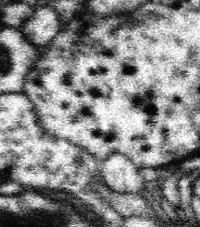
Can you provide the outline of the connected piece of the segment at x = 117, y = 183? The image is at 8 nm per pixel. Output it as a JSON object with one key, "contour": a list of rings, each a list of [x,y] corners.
{"contour":[[[110,153],[104,160],[101,176],[108,189],[116,193],[145,195],[149,184],[138,173],[136,166],[126,155]]]}

